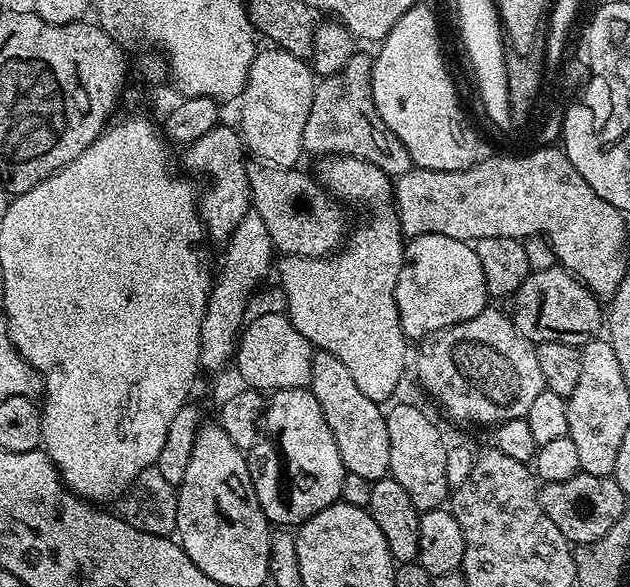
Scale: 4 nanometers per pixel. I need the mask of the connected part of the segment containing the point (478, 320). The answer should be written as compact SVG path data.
M494 309L477 313L469 321L445 328L422 344L415 367L423 387L443 406L443 411L455 423L491 423L498 425L510 419L521 419L529 413L537 393L545 390L541 368L537 366L536 344L529 342L513 325L510 314Z

